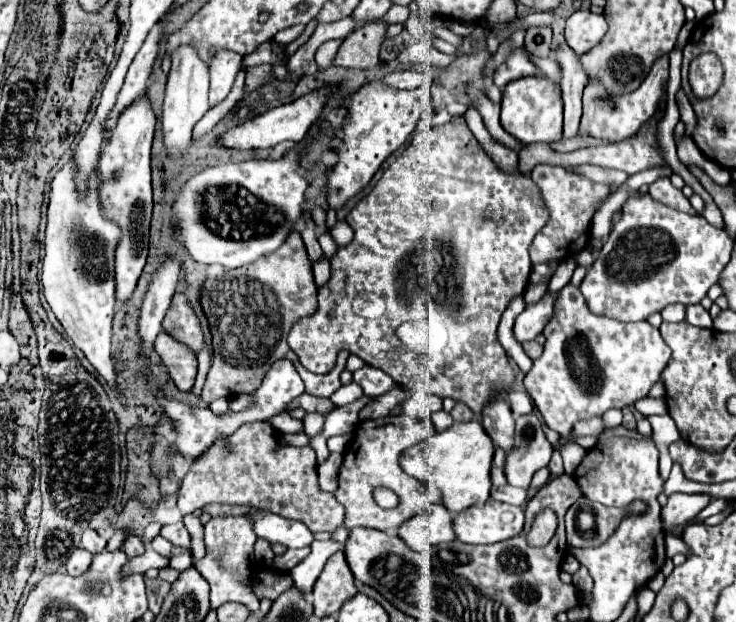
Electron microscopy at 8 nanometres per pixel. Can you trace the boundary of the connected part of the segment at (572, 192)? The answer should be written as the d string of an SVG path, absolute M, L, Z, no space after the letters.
M539 163L535 165L531 179L539 185L545 205L551 211L549 223L535 235L531 247L529 247L529 257L531 263L551 263L551 261L563 261L569 257L579 255L587 245L589 245L589 223L599 207L601 201L605 201L611 193L609 185L605 183L595 183L587 179L581 173L575 173L571 167L559 167L559 165L547 165Z

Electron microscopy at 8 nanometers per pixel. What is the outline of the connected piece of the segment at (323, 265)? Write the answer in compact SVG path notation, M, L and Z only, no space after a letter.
M323 257L319 263L315 263L313 271L315 271L315 283L317 283L317 287L323 287L325 281L329 279L329 261L327 261L327 257Z

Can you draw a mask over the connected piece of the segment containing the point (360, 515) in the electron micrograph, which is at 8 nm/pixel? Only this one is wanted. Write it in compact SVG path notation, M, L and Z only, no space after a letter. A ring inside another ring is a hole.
M407 415L397 417L381 417L373 421L361 421L355 427L355 437L349 447L349 451L343 457L343 465L337 475L337 491L333 493L335 499L345 507L345 527L369 527L379 531L395 531L403 521L411 519L417 513L423 513L429 509L429 505L439 503L439 491L435 487L429 487L399 467L399 455L409 449L411 445L431 437L435 433L435 425L431 419L413 419ZM387 487L395 491L401 499L397 509L385 511L381 509L373 499L373 489Z

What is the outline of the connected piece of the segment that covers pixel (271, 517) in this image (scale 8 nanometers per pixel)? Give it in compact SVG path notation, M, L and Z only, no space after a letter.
M253 511L253 529L257 537L269 543L283 543L287 547L307 547L313 543L313 533L301 521L291 521L267 511Z

